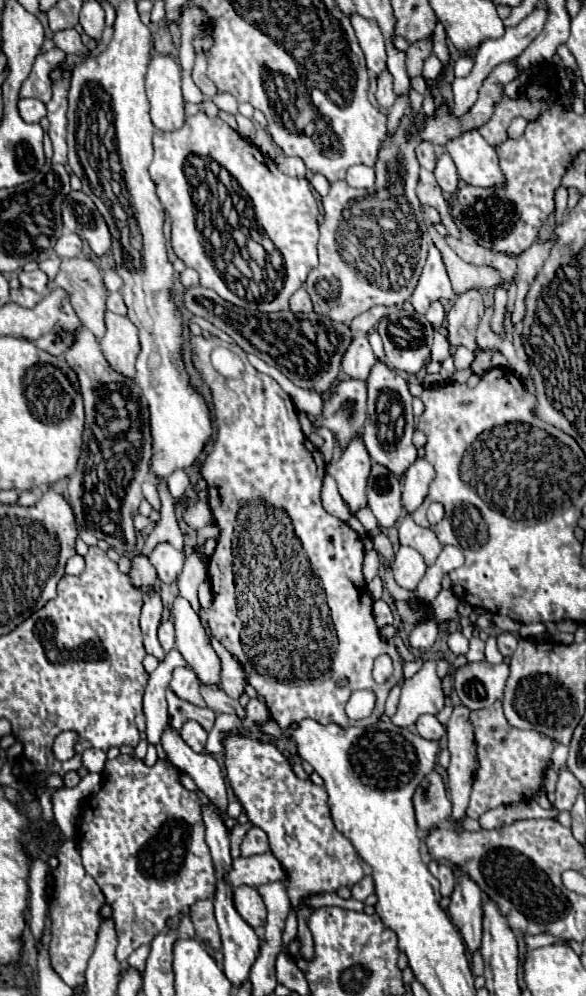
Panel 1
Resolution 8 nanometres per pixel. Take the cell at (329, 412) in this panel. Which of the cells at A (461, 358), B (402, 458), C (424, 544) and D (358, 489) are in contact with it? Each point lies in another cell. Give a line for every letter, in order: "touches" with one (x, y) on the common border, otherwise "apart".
A: apart
B: touches (366, 409)
C: apart
D: touches (350, 442)

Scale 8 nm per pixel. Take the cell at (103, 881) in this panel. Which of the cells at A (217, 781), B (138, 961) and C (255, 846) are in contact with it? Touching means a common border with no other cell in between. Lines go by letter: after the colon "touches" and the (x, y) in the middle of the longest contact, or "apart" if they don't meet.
A: touches (174, 767)
B: touches (135, 950)
C: apart

